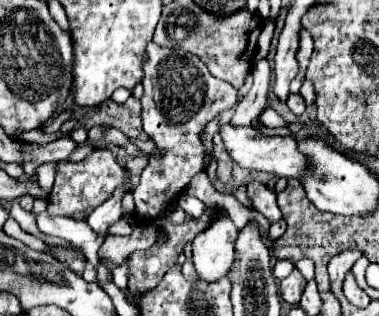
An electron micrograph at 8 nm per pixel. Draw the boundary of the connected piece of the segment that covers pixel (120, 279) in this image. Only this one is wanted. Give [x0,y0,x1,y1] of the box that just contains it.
[112,263,132,299]

